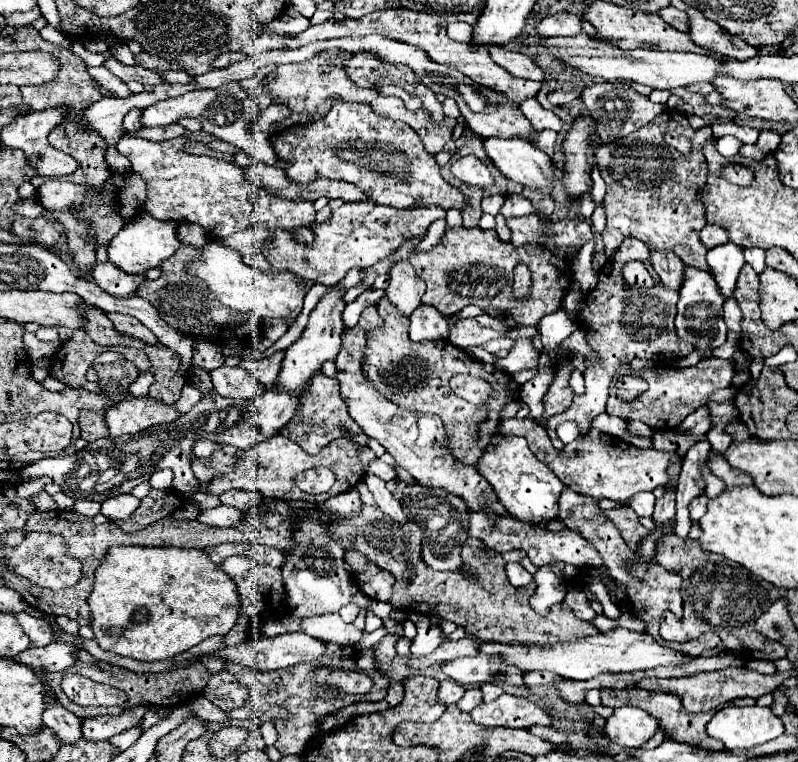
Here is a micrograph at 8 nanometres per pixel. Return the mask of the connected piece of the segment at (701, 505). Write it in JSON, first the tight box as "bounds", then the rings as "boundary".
{"bounds":[690,495,708,521],"boundary":[[[706,495],[696,497],[696,499],[690,503],[690,519],[692,519],[692,521],[698,521],[698,519],[706,513],[706,503],[708,503],[708,497],[706,497]]]}

